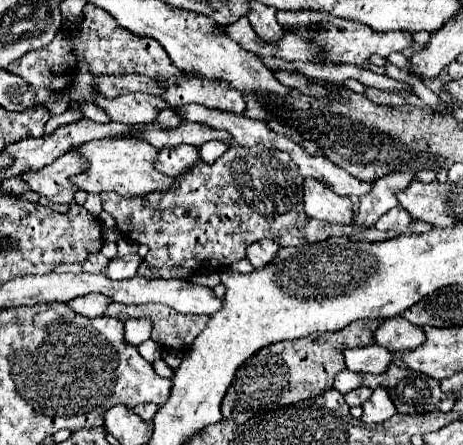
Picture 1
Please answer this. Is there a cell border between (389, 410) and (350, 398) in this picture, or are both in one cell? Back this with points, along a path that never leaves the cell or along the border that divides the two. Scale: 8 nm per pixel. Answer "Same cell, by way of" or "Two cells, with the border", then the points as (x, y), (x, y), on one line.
Two cells, with the border (362, 406), (363, 403), (365, 403), (365, 401), (367, 401), (367, 399), (371, 397), (371, 395), (373, 394), (373, 390)

